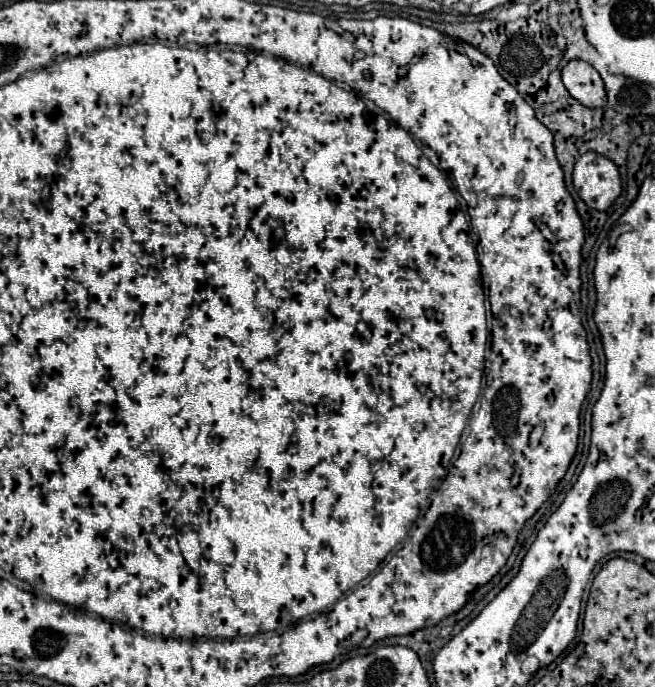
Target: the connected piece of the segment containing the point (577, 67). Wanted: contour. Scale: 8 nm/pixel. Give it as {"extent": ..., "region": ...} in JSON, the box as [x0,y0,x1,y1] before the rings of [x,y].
{"extent":[562,60,606,108],"region":[[[572,60],[562,68],[562,80],[572,98],[588,108],[600,108],[606,104],[604,82],[594,66],[582,60]]]}

